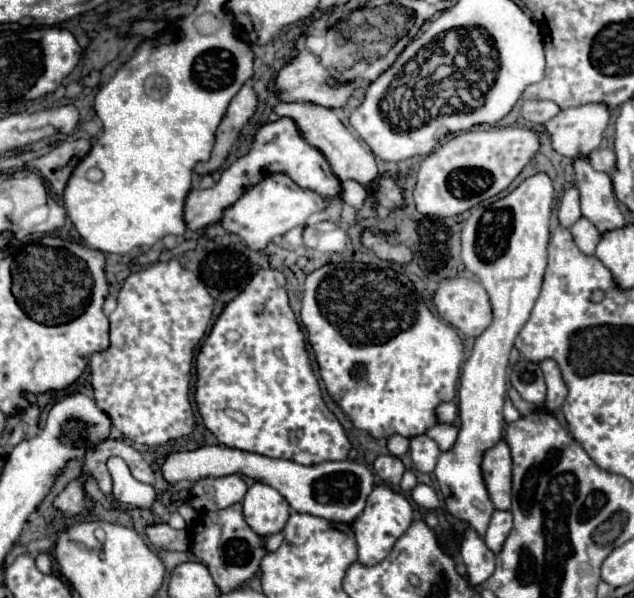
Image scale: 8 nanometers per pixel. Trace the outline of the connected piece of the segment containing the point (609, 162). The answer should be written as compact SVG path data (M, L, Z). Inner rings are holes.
M595 150L595 154L591 154L591 164L595 166L595 170L601 170L601 172L607 172L611 174L615 170L615 152L613 150Z

